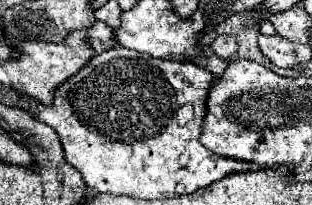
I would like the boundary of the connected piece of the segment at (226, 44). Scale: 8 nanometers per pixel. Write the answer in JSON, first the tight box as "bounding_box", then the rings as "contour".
{"bounding_box":[212,36,238,58],"contour":[[[220,36],[220,38],[216,38],[216,42],[212,44],[212,48],[214,48],[214,54],[220,56],[220,58],[230,58],[230,56],[234,56],[236,50],[238,50],[236,40],[230,38],[230,36]]]}

